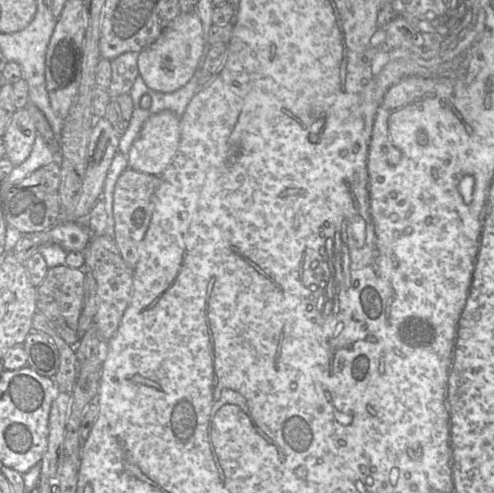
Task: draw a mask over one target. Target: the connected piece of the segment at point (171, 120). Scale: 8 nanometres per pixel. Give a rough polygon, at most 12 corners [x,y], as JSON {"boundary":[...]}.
{"boundary":[[151,115],[127,154],[160,176],[178,151],[180,118]]}

